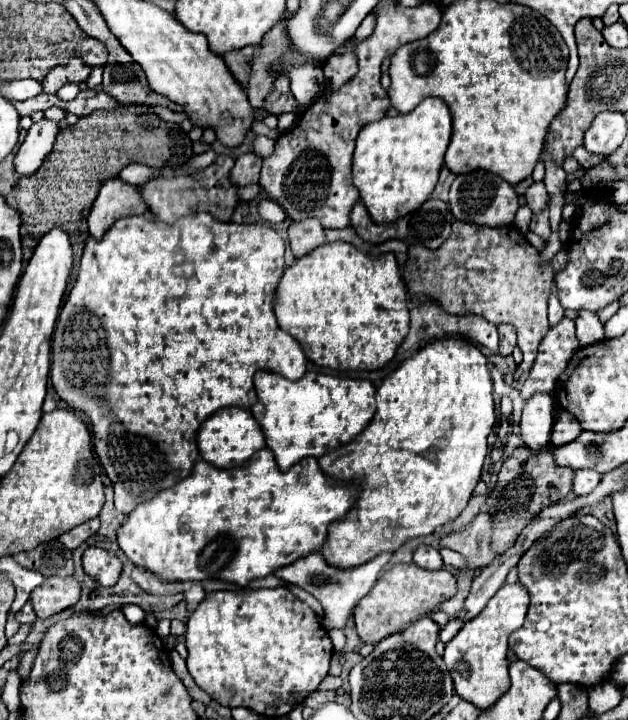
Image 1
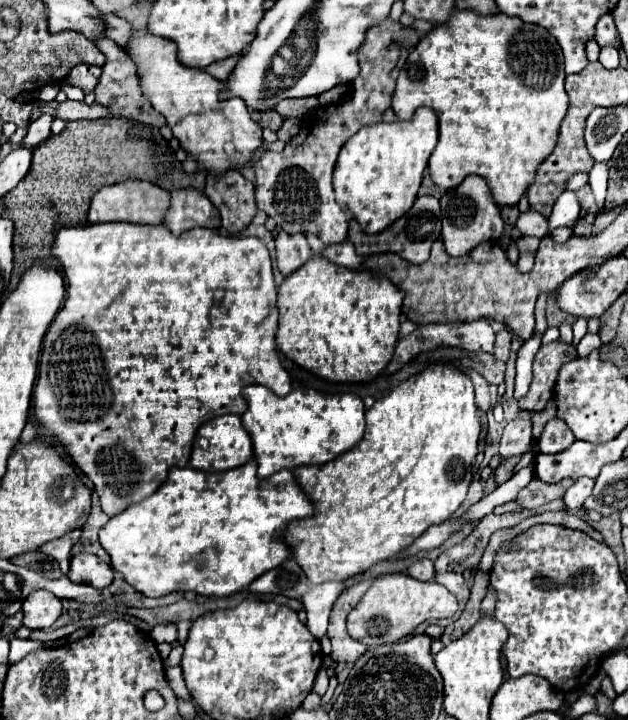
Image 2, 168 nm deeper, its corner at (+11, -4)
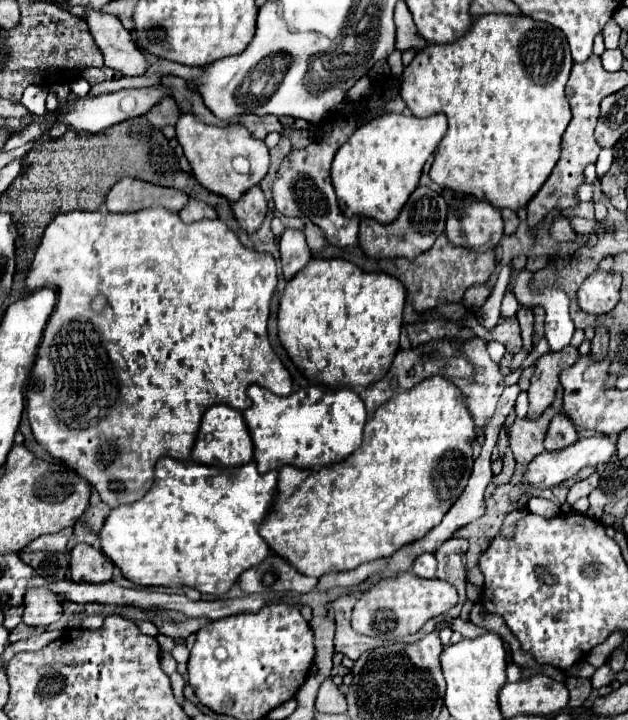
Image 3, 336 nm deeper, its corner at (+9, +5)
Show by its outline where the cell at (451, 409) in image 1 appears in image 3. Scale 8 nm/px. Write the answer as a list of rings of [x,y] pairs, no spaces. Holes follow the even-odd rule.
[[[431,376],[423,382],[419,382],[415,388],[407,390],[405,394],[393,396],[391,400],[387,400],[387,404],[381,404],[365,424],[363,444],[345,460],[329,464],[329,466],[309,468],[309,470],[297,468],[297,466],[283,466],[279,470],[279,480],[277,480],[279,496],[275,500],[275,506],[269,512],[267,520],[261,524],[259,532],[265,538],[265,542],[271,546],[271,550],[275,550],[275,554],[289,560],[291,566],[295,566],[299,572],[303,572],[307,576],[315,576],[315,578],[321,578],[323,574],[329,574],[329,572],[355,570],[363,562],[371,562],[381,556],[391,556],[405,544],[411,544],[411,542],[423,538],[435,524],[439,524],[439,520],[443,520],[443,516],[447,514],[447,508],[451,508],[451,504],[455,502],[455,496],[459,496],[459,492],[463,492],[463,488],[467,486],[467,476],[471,474],[471,464],[473,464],[473,458],[471,458],[473,456],[473,450],[471,450],[473,440],[475,440],[475,422],[467,410],[465,396],[461,394],[459,386],[455,386],[451,380],[447,380],[443,376]]]

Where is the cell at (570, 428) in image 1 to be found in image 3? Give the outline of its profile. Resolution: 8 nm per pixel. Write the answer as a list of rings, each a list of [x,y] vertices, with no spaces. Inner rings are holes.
[[[555,414],[547,436],[545,436],[545,450],[561,450],[567,448],[569,444],[573,444],[577,440],[577,430],[573,426],[573,422],[565,416],[565,414]]]

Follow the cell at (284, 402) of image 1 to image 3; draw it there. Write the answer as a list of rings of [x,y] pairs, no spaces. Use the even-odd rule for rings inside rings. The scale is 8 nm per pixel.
[[[253,384],[247,388],[247,396],[253,404],[243,410],[243,418],[253,438],[255,462],[261,474],[279,470],[285,464],[297,468],[327,466],[347,458],[347,454],[355,452],[361,444],[367,412],[363,400],[353,390],[341,388],[325,392],[323,388],[309,386],[291,396],[277,396],[267,388]]]

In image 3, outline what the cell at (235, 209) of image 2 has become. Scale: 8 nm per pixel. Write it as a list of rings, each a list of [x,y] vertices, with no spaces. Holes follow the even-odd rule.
[[[259,186],[249,188],[239,200],[231,202],[231,210],[233,210],[239,226],[247,234],[255,232],[261,226],[261,222],[265,218],[265,212],[267,212],[267,202],[265,202],[265,196],[263,196],[261,188]]]

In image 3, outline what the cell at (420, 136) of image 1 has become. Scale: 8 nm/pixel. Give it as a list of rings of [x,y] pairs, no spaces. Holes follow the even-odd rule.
[[[381,114],[363,124],[337,150],[331,180],[339,206],[347,216],[367,216],[379,224],[389,224],[399,216],[411,192],[419,184],[419,176],[427,158],[437,150],[447,132],[447,116],[433,114],[417,118],[409,114]]]

